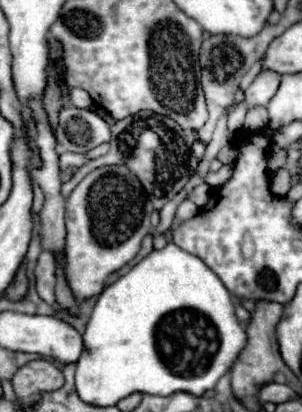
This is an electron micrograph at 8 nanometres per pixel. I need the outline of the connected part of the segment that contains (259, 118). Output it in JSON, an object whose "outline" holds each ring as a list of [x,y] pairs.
{"outline":[[[252,108],[246,114],[246,122],[244,122],[244,130],[250,134],[258,134],[268,126],[268,112],[266,108]]]}

